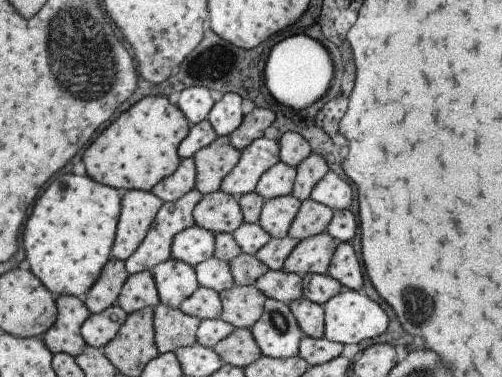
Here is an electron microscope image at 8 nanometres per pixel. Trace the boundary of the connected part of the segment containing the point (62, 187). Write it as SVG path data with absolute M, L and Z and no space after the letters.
M60 175L42 191L42 195L32 205L30 217L22 227L22 247L29 270L43 283L54 296L73 295L83 298L96 281L103 265L109 260L111 245L119 219L122 192L116 188L102 185L85 175Z

